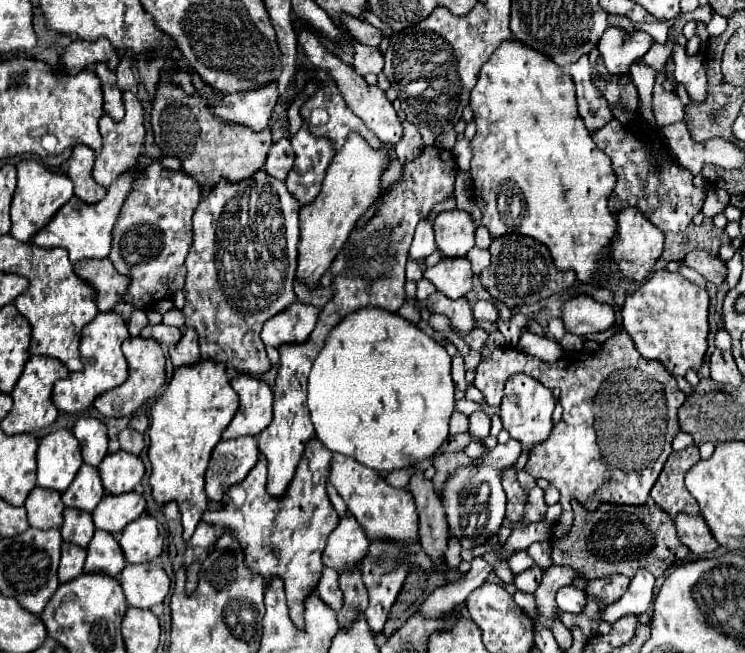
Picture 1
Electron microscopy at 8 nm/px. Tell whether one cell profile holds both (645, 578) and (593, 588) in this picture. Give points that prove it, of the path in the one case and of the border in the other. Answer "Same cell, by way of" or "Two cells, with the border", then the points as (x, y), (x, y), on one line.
Two cells, with the border (606, 606), (612, 605), (615, 601), (621, 599), (629, 588), (630, 580)

